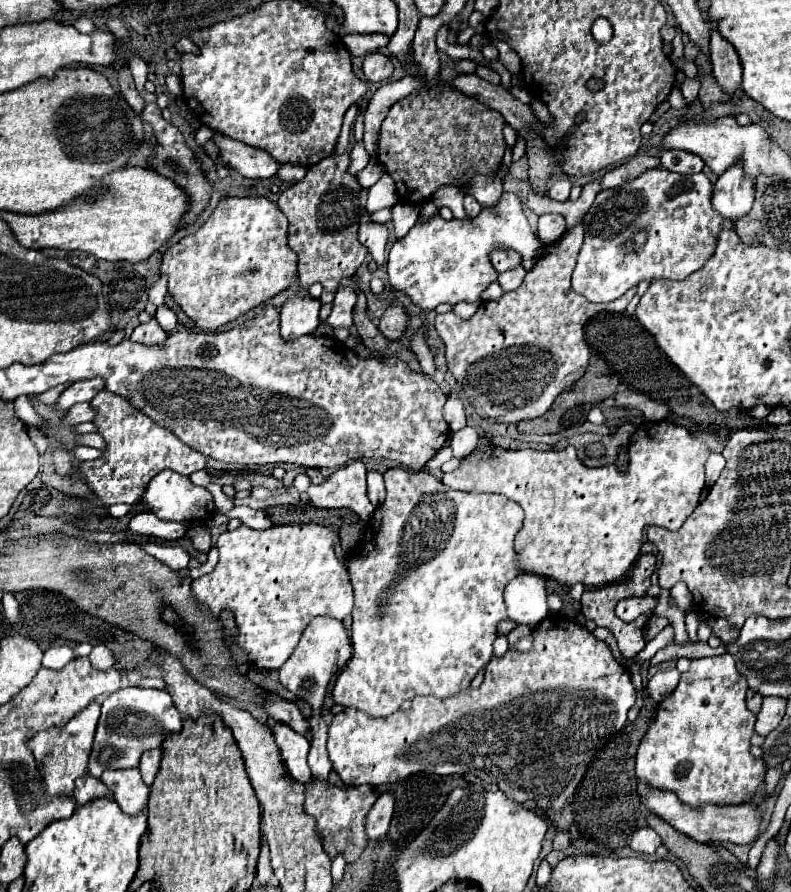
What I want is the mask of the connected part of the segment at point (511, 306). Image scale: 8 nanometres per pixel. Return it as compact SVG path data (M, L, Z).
M578 224L570 234L566 234L560 240L556 252L546 252L536 262L536 266L526 272L526 278L518 290L504 292L500 300L482 302L470 320L462 320L454 312L436 316L434 326L446 348L448 370L452 372L452 376L458 382L458 388L466 394L468 402L474 406L480 418L502 424L516 424L520 420L532 420L546 414L556 396L568 390L586 372L590 360L590 348L584 340L586 322L602 312L626 310L628 302L634 298L636 288L630 288L630 292L626 292L622 298L610 304L592 304L584 296L576 294L570 286L570 276L580 246L582 246L582 224Z

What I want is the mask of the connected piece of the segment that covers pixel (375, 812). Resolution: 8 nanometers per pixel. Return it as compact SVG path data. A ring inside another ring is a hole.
M382 794L374 802L374 806L370 808L370 812L366 816L366 836L368 836L368 840L374 842L388 832L392 812L394 812L394 796L392 794Z

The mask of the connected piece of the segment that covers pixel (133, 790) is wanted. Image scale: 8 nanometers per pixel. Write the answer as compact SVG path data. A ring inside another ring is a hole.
M138 768L132 770L118 770L118 772L104 772L100 780L114 792L114 800L122 808L122 812L136 816L146 810L150 788L142 782Z

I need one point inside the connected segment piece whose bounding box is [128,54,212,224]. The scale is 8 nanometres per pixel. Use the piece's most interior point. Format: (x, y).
(172, 158)

